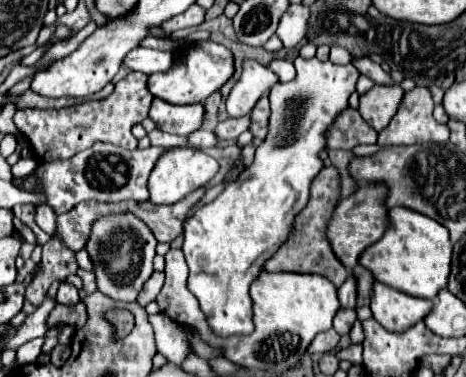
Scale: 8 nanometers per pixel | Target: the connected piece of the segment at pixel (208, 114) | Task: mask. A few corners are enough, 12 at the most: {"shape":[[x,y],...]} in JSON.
{"shape":[[215,91],[205,105],[203,129],[217,125],[217,109],[221,91]]}

